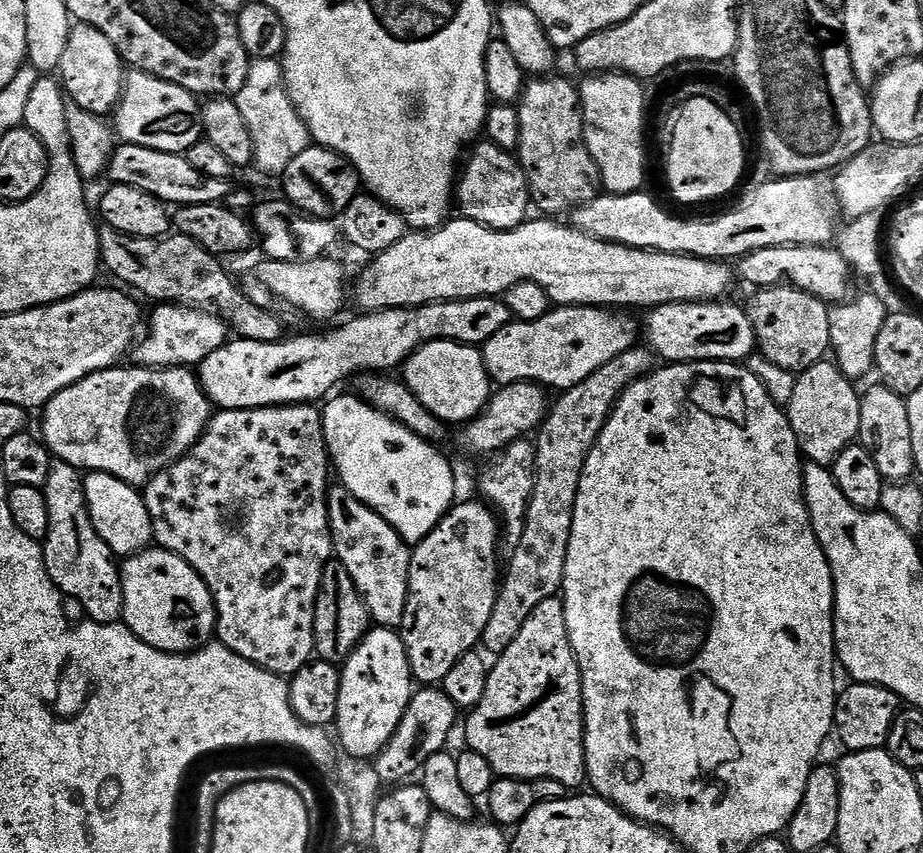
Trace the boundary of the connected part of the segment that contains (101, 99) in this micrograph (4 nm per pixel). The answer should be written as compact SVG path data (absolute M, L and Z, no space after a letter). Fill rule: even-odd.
M77 23L70 34L70 42L66 42L66 50L62 53L62 62L58 69L58 79L66 93L67 99L84 112L94 114L98 118L104 118L120 103L120 96L124 93L124 78L126 65L120 59L118 50L102 30L98 30L89 24Z

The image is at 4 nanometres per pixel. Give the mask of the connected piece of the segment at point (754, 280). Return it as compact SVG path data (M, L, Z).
M791 244L790 246L774 246L766 250L754 250L746 256L739 257L740 272L738 268L738 276L745 280L748 284L753 284L753 289L774 288L778 284L790 284L793 288L801 288L810 294L814 294L825 302L843 302L849 299L848 292L848 273L850 274L849 264L832 246L809 246L806 244Z

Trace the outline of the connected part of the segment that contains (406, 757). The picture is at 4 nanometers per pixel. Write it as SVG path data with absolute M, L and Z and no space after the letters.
M424 686L413 691L412 701L406 706L406 714L402 714L402 722L398 722L398 730L386 742L386 746L374 758L374 767L378 772L381 785L400 786L411 781L412 776L421 771L424 763L434 754L445 751L448 739L452 736L452 727L456 724L458 709L444 691L436 686Z

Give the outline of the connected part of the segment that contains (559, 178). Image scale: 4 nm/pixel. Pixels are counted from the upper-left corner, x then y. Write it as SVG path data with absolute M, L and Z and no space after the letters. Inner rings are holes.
M557 74L549 75L547 78L532 78L524 85L524 92L521 94L518 101L518 122L520 123L520 147L518 149L518 159L522 170L528 179L528 195L531 203L536 204L541 208L543 215L548 218L560 218L563 214L571 213L573 208L581 208L583 204L588 204L595 196L601 195L602 181L600 179L600 171L594 162L594 158L590 154L590 150L584 141L584 114L580 111L580 90L575 83L571 84L568 80L563 80L562 77L556 76Z

